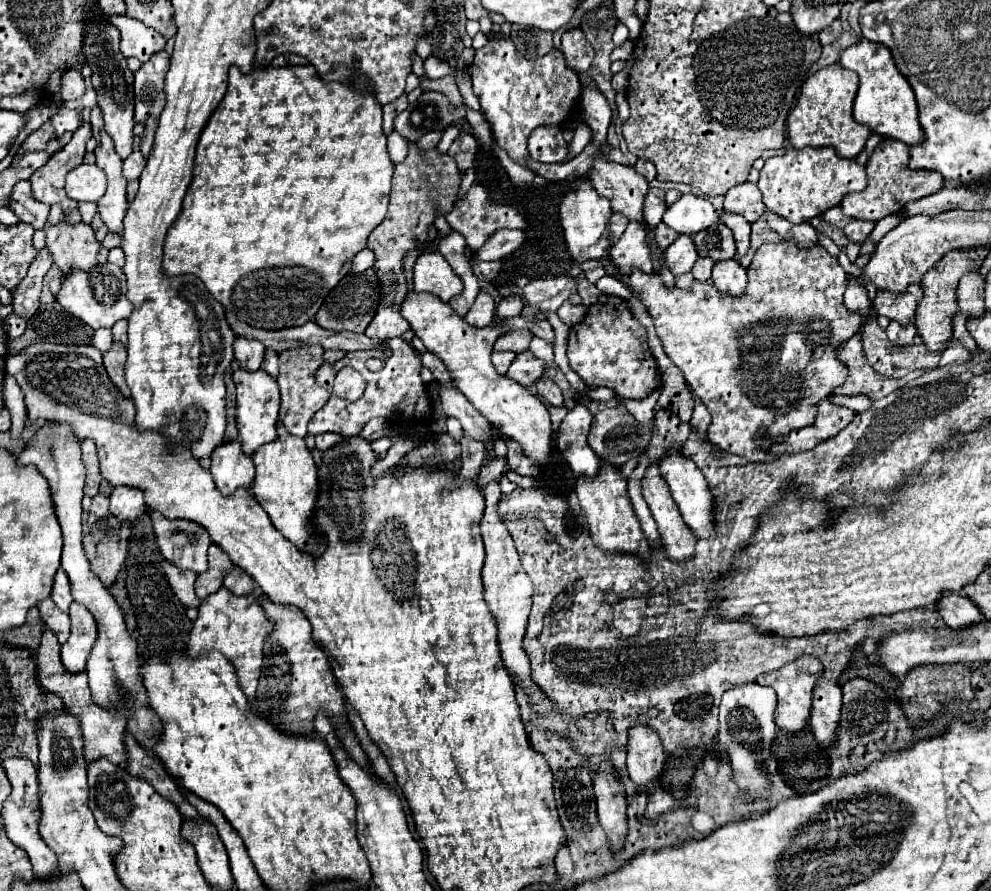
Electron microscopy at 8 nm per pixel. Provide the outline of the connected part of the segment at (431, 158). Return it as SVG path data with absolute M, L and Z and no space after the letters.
M410 142L408 158L394 168L388 214L380 222L380 226L376 226L368 236L368 248L376 254L372 270L380 280L380 304L378 312L374 314L372 322L364 332L366 336L392 338L392 336L402 336L404 332L410 330L410 324L402 316L402 302L408 294L404 256L426 242L426 230L432 224L436 206L438 210L444 210L444 206L438 202L448 202L448 196L456 196L458 190L460 190L460 178L454 160L436 150L418 152L416 144Z

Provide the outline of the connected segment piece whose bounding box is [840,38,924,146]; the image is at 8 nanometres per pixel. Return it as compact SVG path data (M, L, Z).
M862 38L858 44L846 48L840 56L840 64L846 70L854 70L860 78L860 86L854 98L854 120L858 124L868 126L872 132L876 132L882 138L894 138L908 146L922 144L924 132L918 120L918 108L914 92L904 80L904 76L898 72L890 50L884 44L870 42Z

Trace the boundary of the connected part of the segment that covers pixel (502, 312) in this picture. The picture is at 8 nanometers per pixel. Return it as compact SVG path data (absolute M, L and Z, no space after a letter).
M510 294L510 296L502 298L502 302L500 302L496 314L498 314L500 318L512 318L512 316L518 316L522 308L524 308L522 298L520 298L518 294Z

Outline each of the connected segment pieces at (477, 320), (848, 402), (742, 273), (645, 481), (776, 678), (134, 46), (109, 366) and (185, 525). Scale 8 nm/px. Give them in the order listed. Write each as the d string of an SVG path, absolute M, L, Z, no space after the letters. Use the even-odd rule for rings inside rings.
M480 292L478 298L476 298L476 302L474 302L474 306L464 316L464 320L470 326L484 328L484 326L492 324L492 316L494 316L494 300L492 300L492 296L488 292Z
M832 394L830 398L834 398L836 404L844 404L846 408L854 410L854 412L866 412L872 406L872 400L868 396L836 396Z
M736 260L718 262L712 270L712 282L722 294L740 296L746 290L746 270Z
M660 460L650 462L646 472L644 472L644 478L642 478L642 498L646 500L654 520L658 524L658 532L660 532L666 556L670 556L670 560L674 560L676 564L686 564L688 560L692 560L692 554L694 554L694 548L696 548L696 534L690 532L690 528L686 528L686 524L682 520L682 514L678 512L678 506L674 504L674 498L670 496L670 490L666 488L666 480L662 480L658 464L660 464Z
M800 656L794 662L782 666L780 670L766 672L766 674L760 674L756 678L758 684L766 684L766 686L776 690L778 708L776 708L774 720L776 720L778 728L788 730L788 732L800 732L800 730L804 730L808 726L808 722L810 722L810 708L812 708L812 690L822 680L822 670L823 666L818 658L814 658L814 656Z
M108 14L102 16L106 16L106 20L110 20L120 30L122 34L120 50L124 56L136 56L140 62L146 62L154 52L164 50L166 38L156 30L144 26L142 22L136 22L126 16L108 16Z
M112 344L112 348L104 354L104 368L114 382L114 386L124 394L130 396L130 390L124 382L124 364L126 364L126 346L124 344Z
M152 512L152 524L160 552L170 564L196 574L206 572L206 552L212 540L200 524L192 520L168 520L160 512Z

